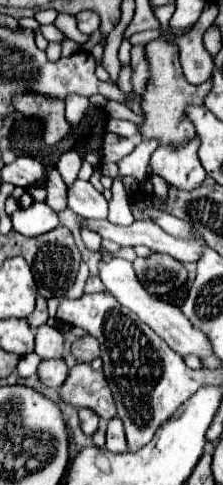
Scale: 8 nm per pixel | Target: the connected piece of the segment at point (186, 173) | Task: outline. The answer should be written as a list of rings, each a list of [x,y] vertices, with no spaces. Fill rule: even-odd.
[[[195,135],[193,139],[189,139],[187,143],[175,147],[175,145],[163,145],[163,147],[157,147],[155,153],[151,155],[151,173],[157,173],[161,175],[169,185],[173,187],[179,187],[179,189],[193,189],[197,185],[201,185],[201,181],[205,179],[205,169],[201,167],[199,163],[199,157],[197,157],[197,151],[199,151],[199,137]]]

